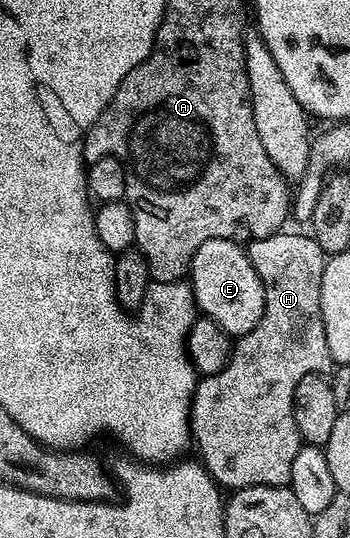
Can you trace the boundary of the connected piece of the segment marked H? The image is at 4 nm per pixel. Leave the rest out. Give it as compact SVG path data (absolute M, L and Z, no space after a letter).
M281 232L279 234L271 234L270 236L266 236L265 238L254 238L251 239L247 243L246 249L248 251L248 259L250 260L250 264L254 264L254 272L258 272L258 276L262 280L262 284L264 285L264 311L262 312L262 320L258 320L258 324L254 324L254 328L250 332L246 332L245 334L239 335L235 339L232 354L228 357L228 363L226 364L226 368L222 368L222 372L218 372L217 374L206 374L203 375L196 383L196 391L194 392L194 396L192 397L192 416L190 419L190 438L194 443L194 450L196 446L196 450L200 455L198 455L199 461L202 463L205 470L207 470L208 475L212 477L217 484L221 487L226 488L229 486L229 491L235 492L237 490L245 490L246 488L250 488L251 486L288 486L292 481L292 469L294 468L294 456L298 456L298 452L300 451L300 447L302 445L300 441L300 433L298 432L298 428L294 424L294 408L292 405L294 404L294 388L298 388L298 380L302 380L302 376L306 376L307 374L323 374L327 375L329 371L333 369L334 363L332 361L332 357L330 356L330 347L326 344L326 328L322 324L322 272L324 271L324 264L326 261L326 255L324 250L314 239L311 238L307 233L304 234L288 234L289 232Z

